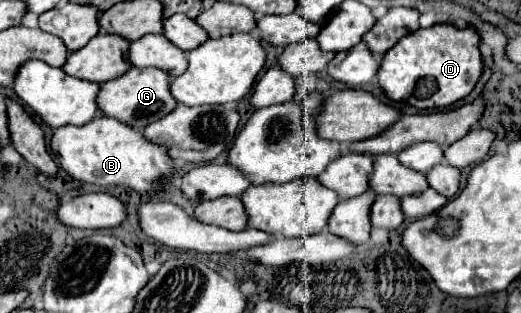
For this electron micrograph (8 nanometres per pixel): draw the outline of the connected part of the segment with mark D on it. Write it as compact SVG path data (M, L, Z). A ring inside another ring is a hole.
M434 24L404 36L382 58L378 80L392 100L408 102L420 110L450 106L468 96L484 72L480 52L480 34L474 26L458 28L454 24Z

